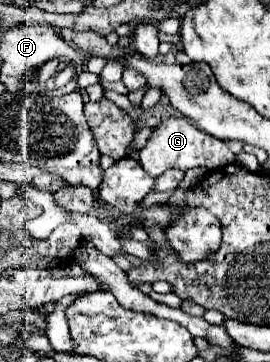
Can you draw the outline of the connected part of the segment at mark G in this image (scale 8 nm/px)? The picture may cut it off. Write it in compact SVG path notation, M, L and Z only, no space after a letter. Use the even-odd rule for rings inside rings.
M169 117L153 129L147 145L139 151L139 161L143 169L151 173L151 177L159 177L167 169L181 169L181 171L187 171L191 167L207 167L209 171L221 169L219 165L235 163L235 153L227 147L225 141L211 137L209 133L203 133L185 117Z

